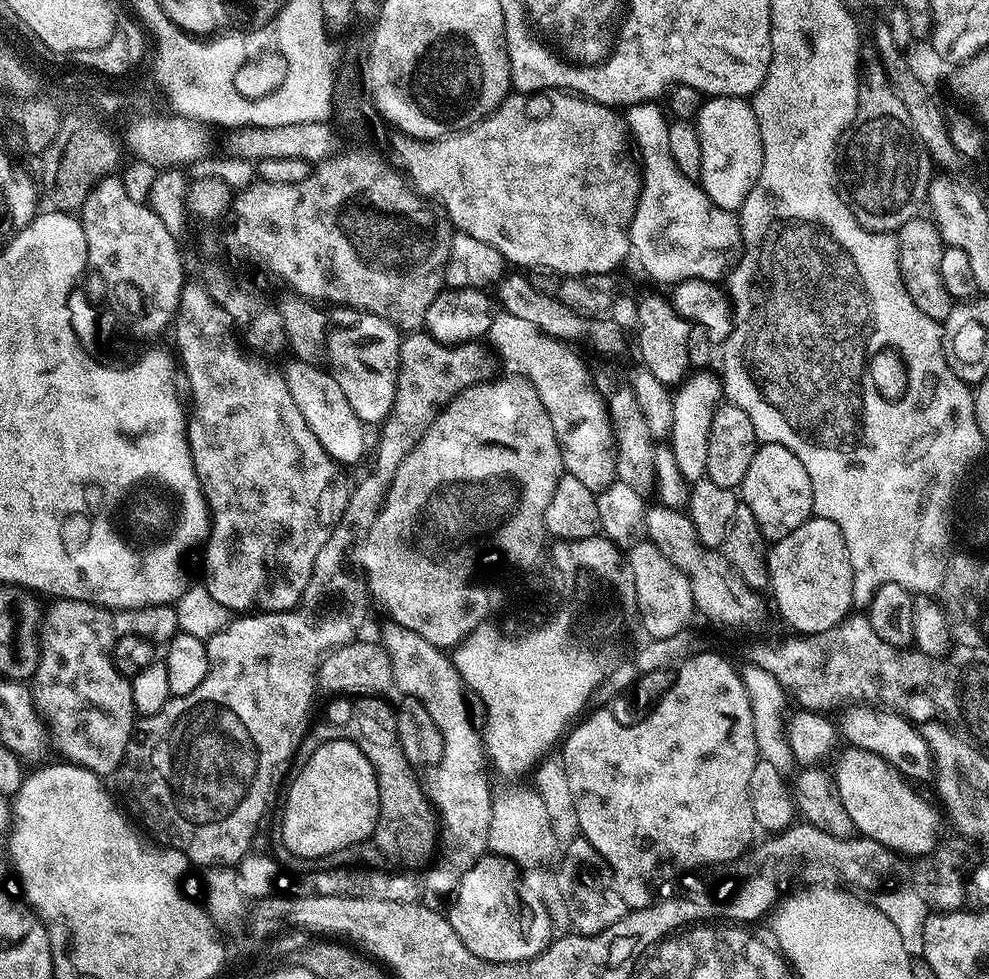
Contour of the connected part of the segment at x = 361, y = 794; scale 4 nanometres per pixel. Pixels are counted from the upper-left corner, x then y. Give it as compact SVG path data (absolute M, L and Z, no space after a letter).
M331 738L324 744L313 748L313 754L306 766L302 766L288 788L288 797L284 800L282 813L284 821L278 832L279 838L284 839L283 847L296 856L307 860L317 860L326 854L334 854L343 848L356 848L363 840L371 841L376 831L380 799L378 798L378 778L374 774L374 766L362 754L353 740Z

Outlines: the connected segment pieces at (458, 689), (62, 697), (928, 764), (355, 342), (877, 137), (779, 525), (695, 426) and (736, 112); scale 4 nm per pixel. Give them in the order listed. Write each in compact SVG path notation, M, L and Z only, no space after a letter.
M392 621L385 625L380 642L391 656L395 689L424 702L427 714L397 717L403 752L418 773L423 792L433 804L440 823L438 855L424 882L427 887L454 888L461 874L474 866L488 849L494 799L488 776L490 762L483 737L470 718L466 688L451 657L413 631Z
M59 598L47 605L42 631L40 633L40 661L36 675L31 681L32 697L36 707L46 717L50 725L54 744L60 747L65 761L77 764L93 772L95 776L108 778L115 773L122 761L124 751L132 737L132 729L138 713L132 706L132 685L127 679L96 680L96 664L109 663L112 648L126 634L144 636L155 641L156 636L171 638L178 631L178 614L172 604L147 604L141 608L106 608L102 604L91 604L81 600L62 600Z
M858 706L844 718L844 728L842 724L842 736L849 745L865 748L874 754L881 756L885 762L900 771L900 775L909 781L924 780L933 775L934 761L932 751L928 749L928 744L924 740L924 733L911 720L907 720L903 715L897 715L889 710L875 710L873 707Z
M349 311L348 332L335 333L330 356L340 369L334 375L346 394L346 402L365 425L379 426L391 415L396 402L396 383L400 374L401 329L369 312Z
M872 50L865 51L862 60L856 117L849 124L838 148L838 191L862 227L870 232L895 234L906 222L921 215L920 207L925 207L928 186L934 175L934 160L924 149L924 143L916 137L916 131L910 122L910 114L906 111L906 106L902 106L902 98L898 98L891 82L888 81L888 75L877 53Z
M760 444L757 447L750 470L746 470L746 478L738 489L739 499L746 506L750 506L750 514L758 521L758 530L762 530L765 541L775 542L786 538L786 534L794 534L802 522L812 519L814 513L814 490L810 486L810 474L806 474L806 466L798 462L798 458L786 446L781 444Z
M708 370L693 371L672 398L674 426L670 437L670 447L674 454L674 462L678 464L680 477L687 482L703 480L706 476L706 454L710 447L710 422L722 400L721 381L717 377L715 380L712 374Z
M713 96L705 99L694 117L702 154L699 185L722 210L735 213L746 202L758 174L762 174L762 134L751 103L742 96Z

